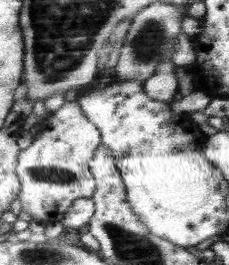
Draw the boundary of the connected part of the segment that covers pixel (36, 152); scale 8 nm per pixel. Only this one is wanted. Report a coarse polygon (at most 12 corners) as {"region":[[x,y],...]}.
{"region":[[80,103],[21,150],[22,210],[61,222],[97,183],[98,127]]}

